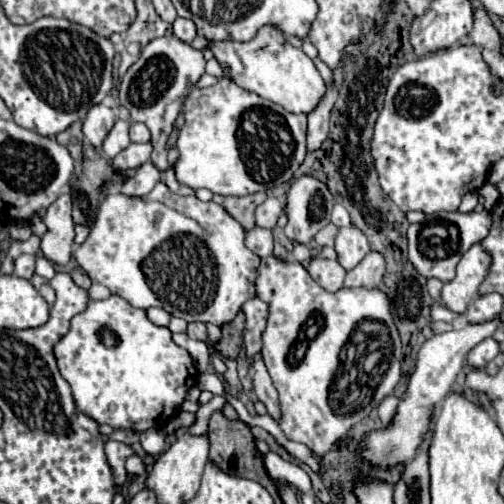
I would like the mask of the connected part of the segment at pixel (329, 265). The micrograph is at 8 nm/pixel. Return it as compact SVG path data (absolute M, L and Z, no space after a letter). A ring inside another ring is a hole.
M313 256L309 260L307 272L325 290L339 290L339 288L343 288L345 270L343 270L343 266L339 266L337 260L325 260L325 258L315 258Z

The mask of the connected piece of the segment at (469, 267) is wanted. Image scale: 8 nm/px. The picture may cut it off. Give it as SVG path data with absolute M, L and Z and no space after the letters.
M473 244L457 264L457 276L443 286L441 304L463 314L467 304L477 296L479 284L489 274L491 254L481 248L481 244Z

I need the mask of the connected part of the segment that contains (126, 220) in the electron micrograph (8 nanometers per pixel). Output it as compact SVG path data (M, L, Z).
M159 182L153 192L145 198L137 198L137 196L125 196L121 192L111 192L107 194L107 198L101 202L99 212L97 212L97 220L87 236L87 240L75 250L75 262L87 272L89 278L97 280L99 284L105 284L113 294L119 294L123 298L127 298L127 302L131 302L131 306L135 308L151 308L151 306L159 306L165 308L171 316L183 318L185 322L203 322L203 324L215 324L215 326L223 326L229 324L235 314L241 310L241 306L255 296L255 278L259 276L259 256L253 254L247 246L245 246L245 228L227 212L223 210L223 206L215 204L215 202L201 202L197 196L177 196L173 194L163 182Z

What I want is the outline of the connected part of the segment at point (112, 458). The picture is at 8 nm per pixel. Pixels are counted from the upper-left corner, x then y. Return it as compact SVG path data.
M109 440L109 442L105 444L105 456L107 456L107 462L109 462L111 470L113 470L113 478L115 478L117 488L127 482L125 460L127 460L131 454L135 454L135 452L133 452L133 448L127 446L127 444L113 442L113 440Z

